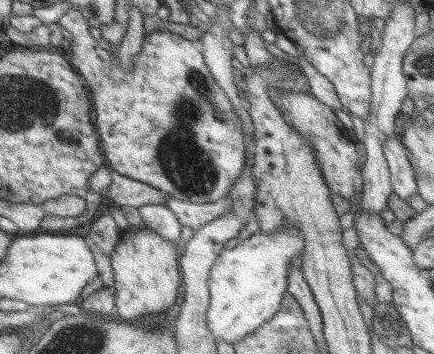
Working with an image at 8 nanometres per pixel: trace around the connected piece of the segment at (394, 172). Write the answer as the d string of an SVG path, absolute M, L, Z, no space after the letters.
M397 137L387 138L381 144L381 151L388 167L392 192L406 202L408 197L416 192L416 175L413 167L407 161Z

